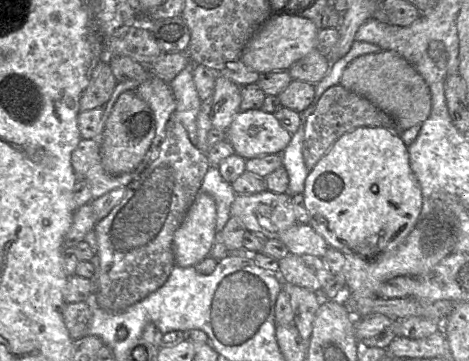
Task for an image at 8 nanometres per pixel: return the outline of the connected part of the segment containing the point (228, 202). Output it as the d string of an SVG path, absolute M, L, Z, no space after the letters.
M211 166L201 184L200 191L209 194L217 207L216 233L221 232L231 218L230 209L236 197L232 184L224 180L217 166Z

